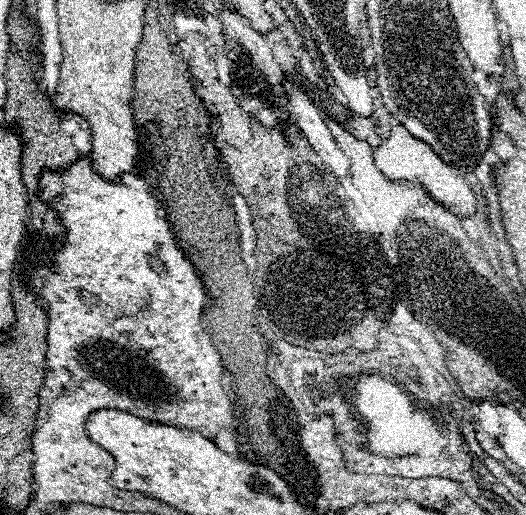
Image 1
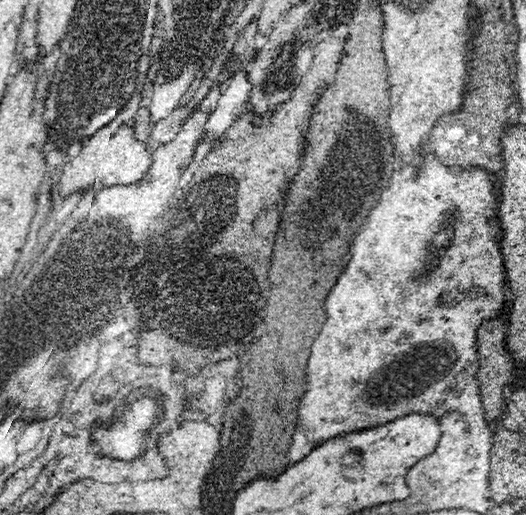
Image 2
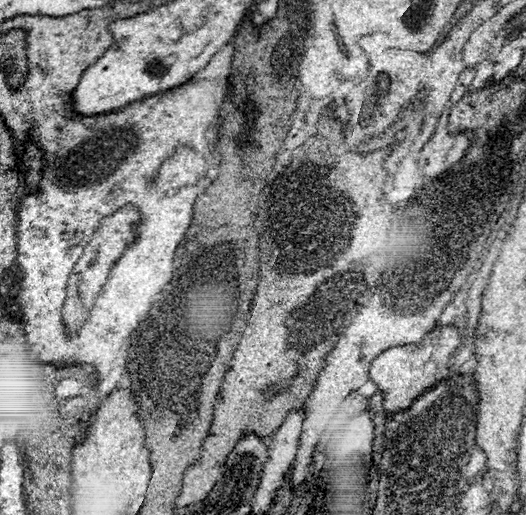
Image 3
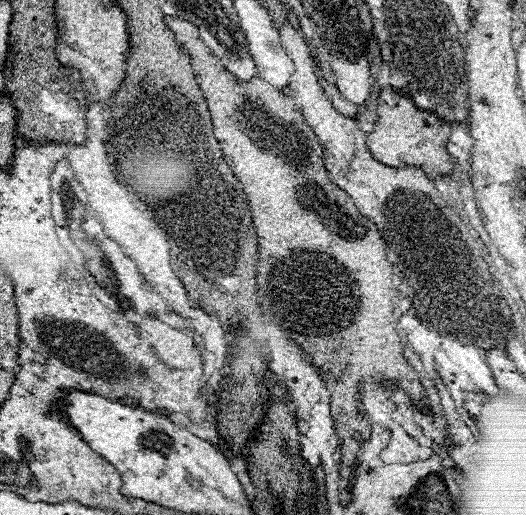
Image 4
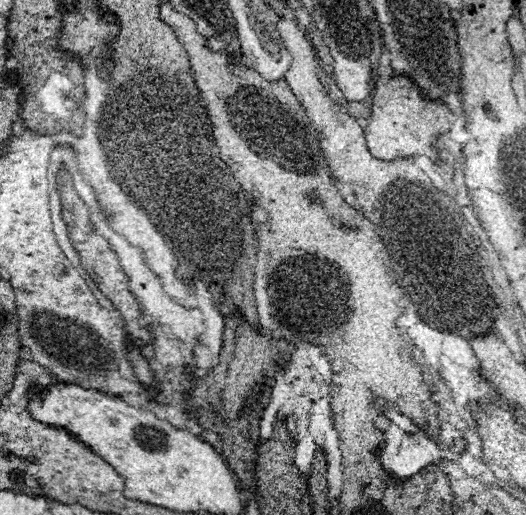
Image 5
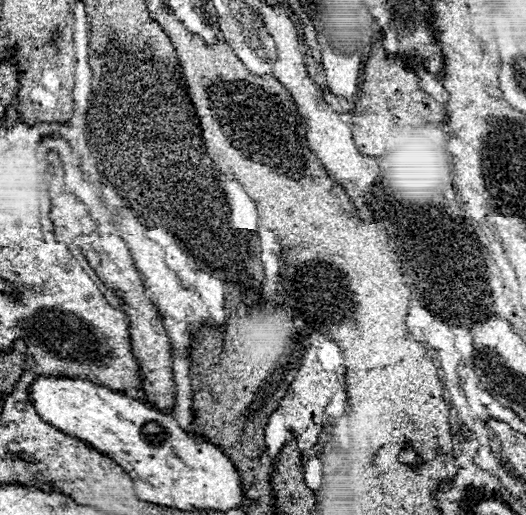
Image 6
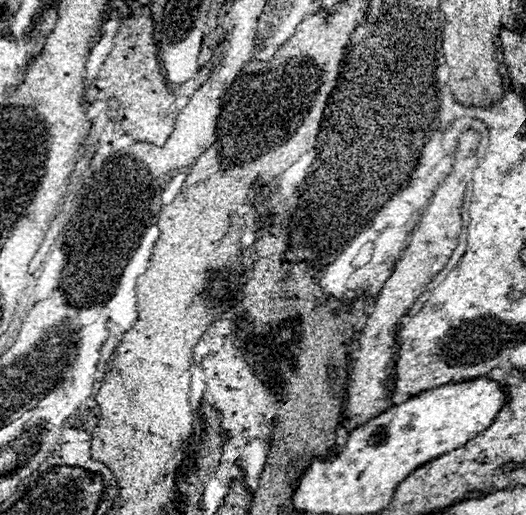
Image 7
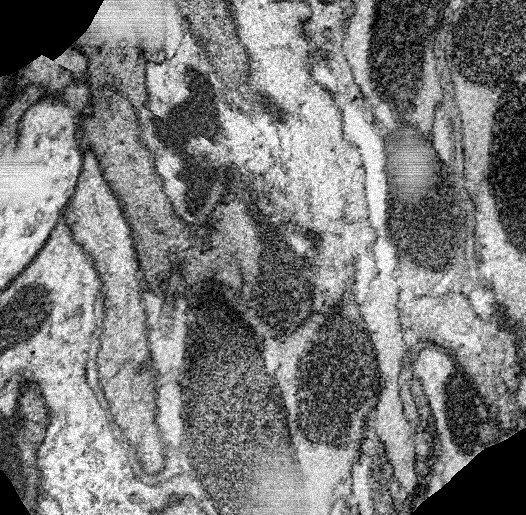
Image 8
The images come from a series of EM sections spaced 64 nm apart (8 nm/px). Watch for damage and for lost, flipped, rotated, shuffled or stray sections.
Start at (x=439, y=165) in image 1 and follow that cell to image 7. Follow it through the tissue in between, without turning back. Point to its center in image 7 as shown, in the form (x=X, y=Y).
(x=146, y=108)

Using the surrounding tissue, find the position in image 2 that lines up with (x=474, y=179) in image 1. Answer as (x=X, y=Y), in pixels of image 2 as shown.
(x=54, y=170)

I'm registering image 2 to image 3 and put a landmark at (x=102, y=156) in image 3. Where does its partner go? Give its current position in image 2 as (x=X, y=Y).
(x=419, y=367)

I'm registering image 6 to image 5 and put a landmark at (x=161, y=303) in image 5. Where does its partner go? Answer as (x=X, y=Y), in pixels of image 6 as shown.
(x=171, y=303)

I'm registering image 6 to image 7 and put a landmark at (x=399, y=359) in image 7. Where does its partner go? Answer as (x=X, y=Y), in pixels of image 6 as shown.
(x=130, y=351)

